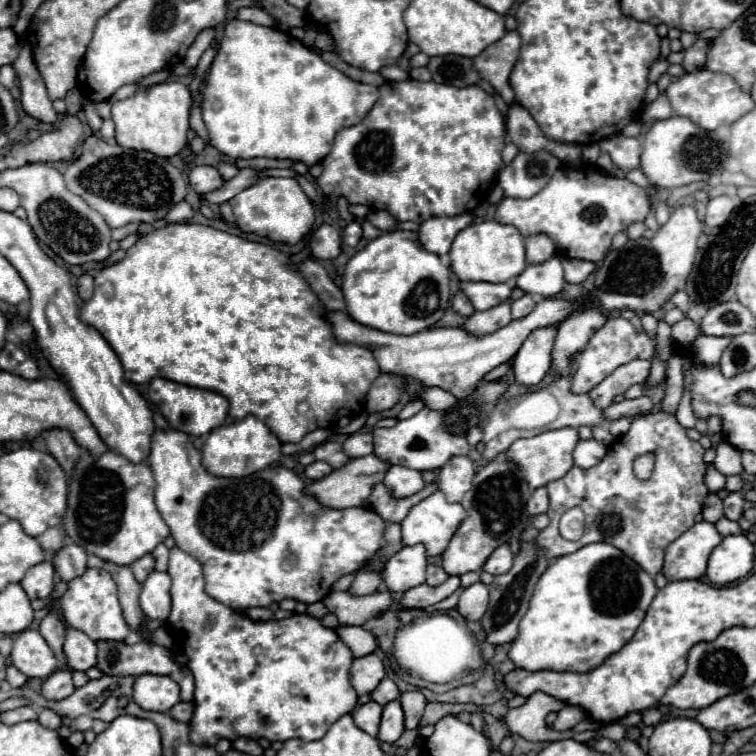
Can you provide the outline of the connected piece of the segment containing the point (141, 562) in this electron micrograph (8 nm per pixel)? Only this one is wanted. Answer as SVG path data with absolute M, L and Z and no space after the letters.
M145 554L143 558L135 560L129 568L133 570L133 574L135 574L135 578L137 578L139 582L145 582L145 578L147 578L147 576L153 572L153 568L155 568L155 560L153 560L151 554Z

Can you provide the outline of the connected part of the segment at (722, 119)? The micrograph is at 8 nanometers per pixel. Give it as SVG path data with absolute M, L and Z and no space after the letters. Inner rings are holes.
M707 68L697 70L693 74L683 74L675 82L671 82L667 88L667 96L669 96L671 108L677 116L685 116L705 130L729 126L741 114L745 114L745 110L753 110L753 98L747 92L743 92L731 76L721 74L721 72L711 72ZM745 96L749 96L751 104L745 104Z

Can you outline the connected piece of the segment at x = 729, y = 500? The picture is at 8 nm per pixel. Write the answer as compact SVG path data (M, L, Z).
M733 492L723 500L725 506L725 518L729 520L739 520L743 516L743 506L745 506L745 498L741 492Z

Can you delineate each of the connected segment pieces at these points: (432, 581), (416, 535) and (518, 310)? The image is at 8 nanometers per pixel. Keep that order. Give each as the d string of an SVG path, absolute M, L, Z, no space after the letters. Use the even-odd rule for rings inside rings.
M429 564L429 566L427 566L427 584L429 584L429 586L443 584L447 578L449 578L449 574L447 574L441 566L437 566L437 564Z
M435 492L415 504L401 522L403 544L421 542L427 548L427 556L441 556L465 516L461 504L451 504L443 492Z
M525 294L523 298L519 298L519 300L515 300L515 302L511 304L511 314L513 314L513 318L523 318L523 316L527 316L533 308L535 308L535 298L533 298L531 294Z

